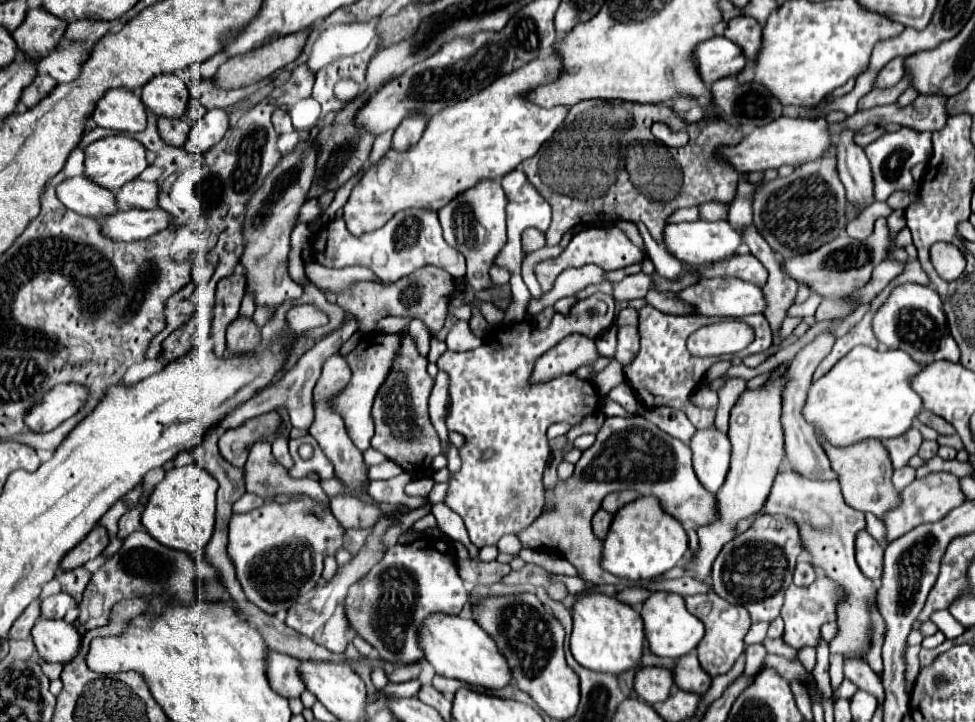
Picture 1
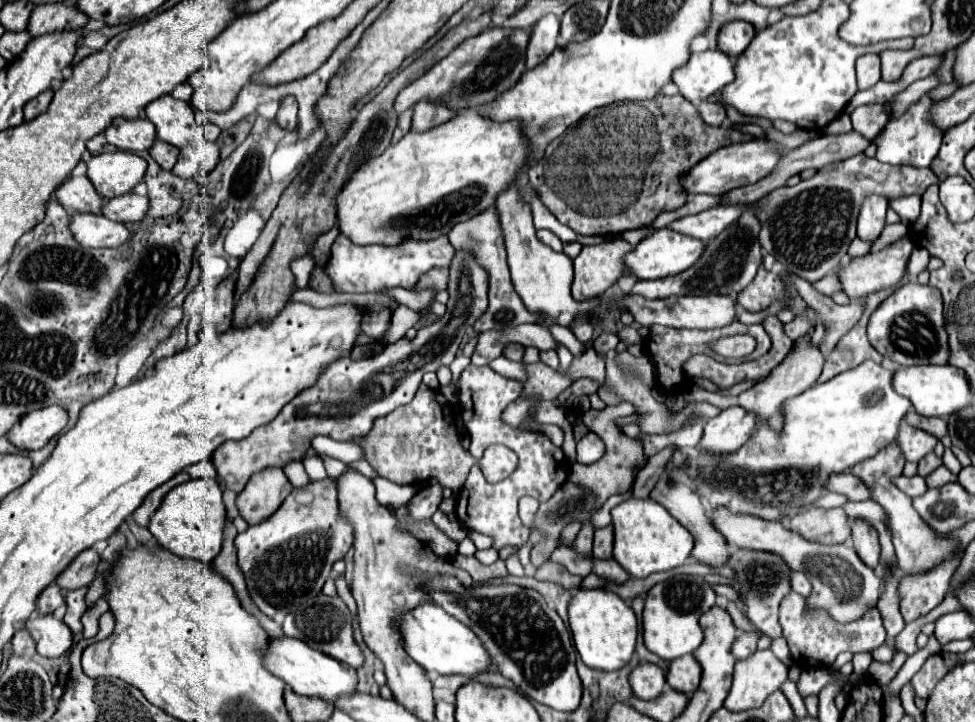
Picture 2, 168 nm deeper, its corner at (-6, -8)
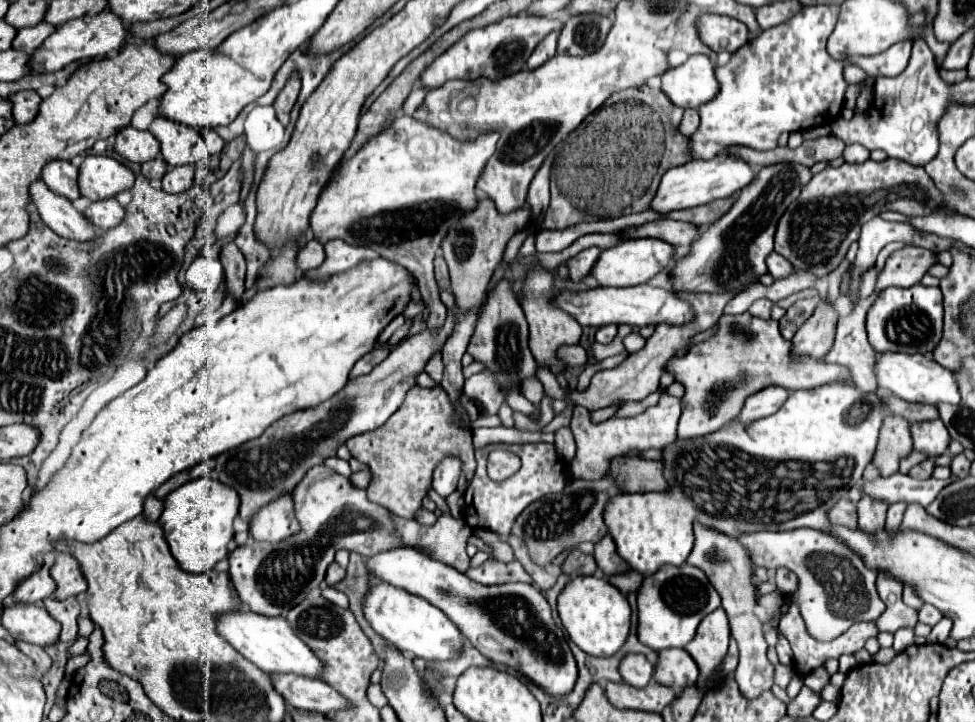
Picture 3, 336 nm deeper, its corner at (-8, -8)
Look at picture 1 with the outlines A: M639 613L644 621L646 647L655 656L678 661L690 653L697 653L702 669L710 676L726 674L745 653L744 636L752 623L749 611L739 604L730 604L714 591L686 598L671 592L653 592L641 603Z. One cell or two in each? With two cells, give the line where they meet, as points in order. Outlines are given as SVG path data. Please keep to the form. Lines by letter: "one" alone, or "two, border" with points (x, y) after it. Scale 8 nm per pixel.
A: two, border (685, 598), (685, 607), (704, 626), (703, 635), (694, 651)

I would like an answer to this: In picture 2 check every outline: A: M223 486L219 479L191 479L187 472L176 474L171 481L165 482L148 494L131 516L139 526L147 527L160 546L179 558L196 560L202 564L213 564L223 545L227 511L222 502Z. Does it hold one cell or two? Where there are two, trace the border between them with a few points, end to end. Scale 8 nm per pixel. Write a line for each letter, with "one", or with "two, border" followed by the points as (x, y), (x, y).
A: two, border (191, 479), (176, 485), (161, 500), (149, 518), (147, 526)

